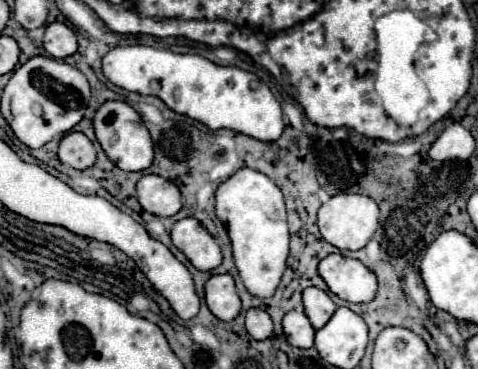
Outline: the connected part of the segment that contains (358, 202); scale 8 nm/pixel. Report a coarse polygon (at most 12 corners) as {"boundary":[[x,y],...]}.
{"boundary":[[340,193],[318,211],[322,237],[362,249],[378,227],[378,205]]}

